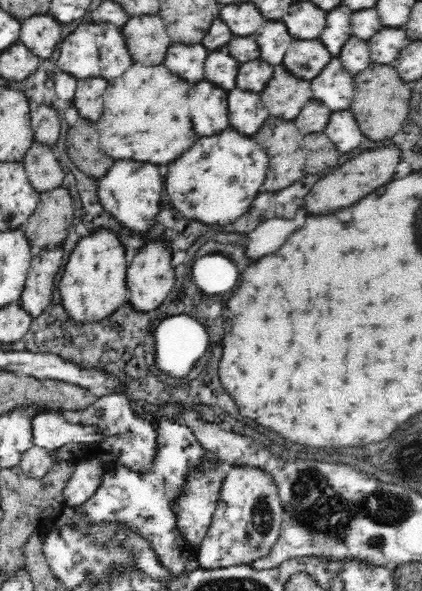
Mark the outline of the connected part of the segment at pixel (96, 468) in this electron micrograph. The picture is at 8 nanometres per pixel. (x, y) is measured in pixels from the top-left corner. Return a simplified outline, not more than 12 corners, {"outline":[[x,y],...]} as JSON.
{"outline":[[104,462],[73,467],[63,502],[86,502],[102,480]]}

